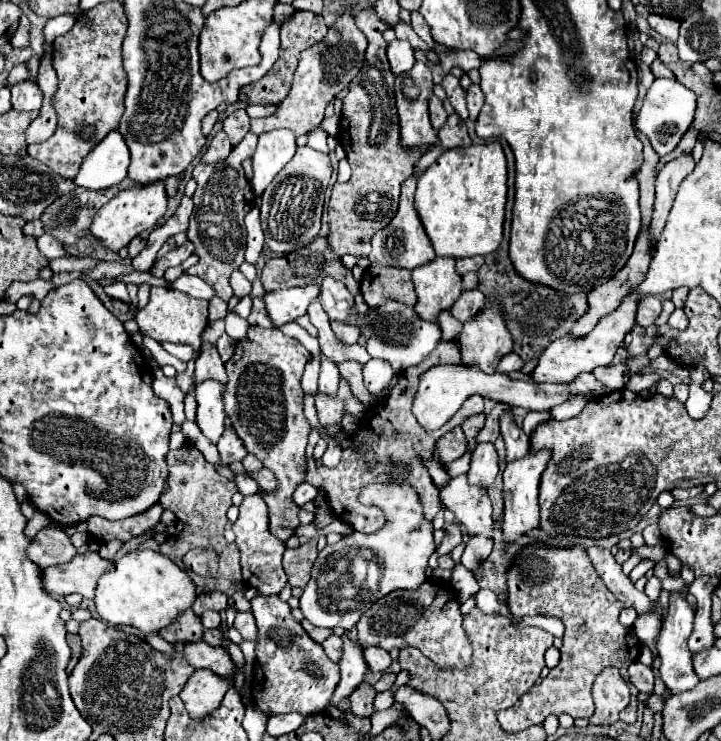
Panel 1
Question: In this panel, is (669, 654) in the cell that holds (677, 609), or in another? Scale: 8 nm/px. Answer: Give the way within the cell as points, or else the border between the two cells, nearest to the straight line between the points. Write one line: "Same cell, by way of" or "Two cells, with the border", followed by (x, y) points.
Same cell, by way of (677, 632)

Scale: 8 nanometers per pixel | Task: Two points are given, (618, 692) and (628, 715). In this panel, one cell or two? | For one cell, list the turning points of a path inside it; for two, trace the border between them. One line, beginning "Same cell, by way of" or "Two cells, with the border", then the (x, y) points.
Two cells, with the border (620, 720), (620, 712), (622, 712), (622, 710), (624, 710), (628, 706), (630, 701), (630, 684)

